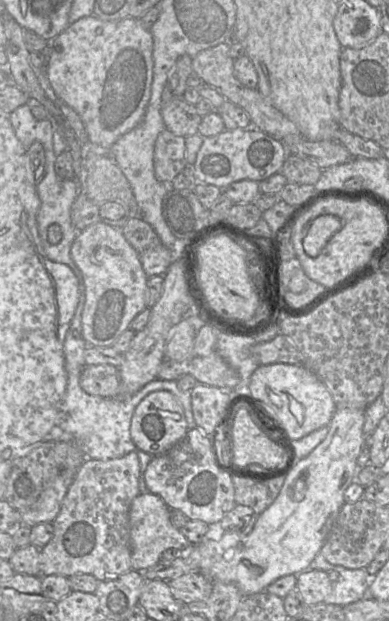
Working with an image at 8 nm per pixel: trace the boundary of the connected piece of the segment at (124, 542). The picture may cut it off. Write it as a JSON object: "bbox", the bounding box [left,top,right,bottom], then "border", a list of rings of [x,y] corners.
{"bbox":[40,452,140,581],"border":[[[130,452],[121,458],[93,460],[86,458],[79,467],[63,499],[53,523],[53,536],[40,549],[40,576],[91,574],[98,581],[120,576],[132,569],[130,507],[139,491],[140,462],[137,453]]]}

